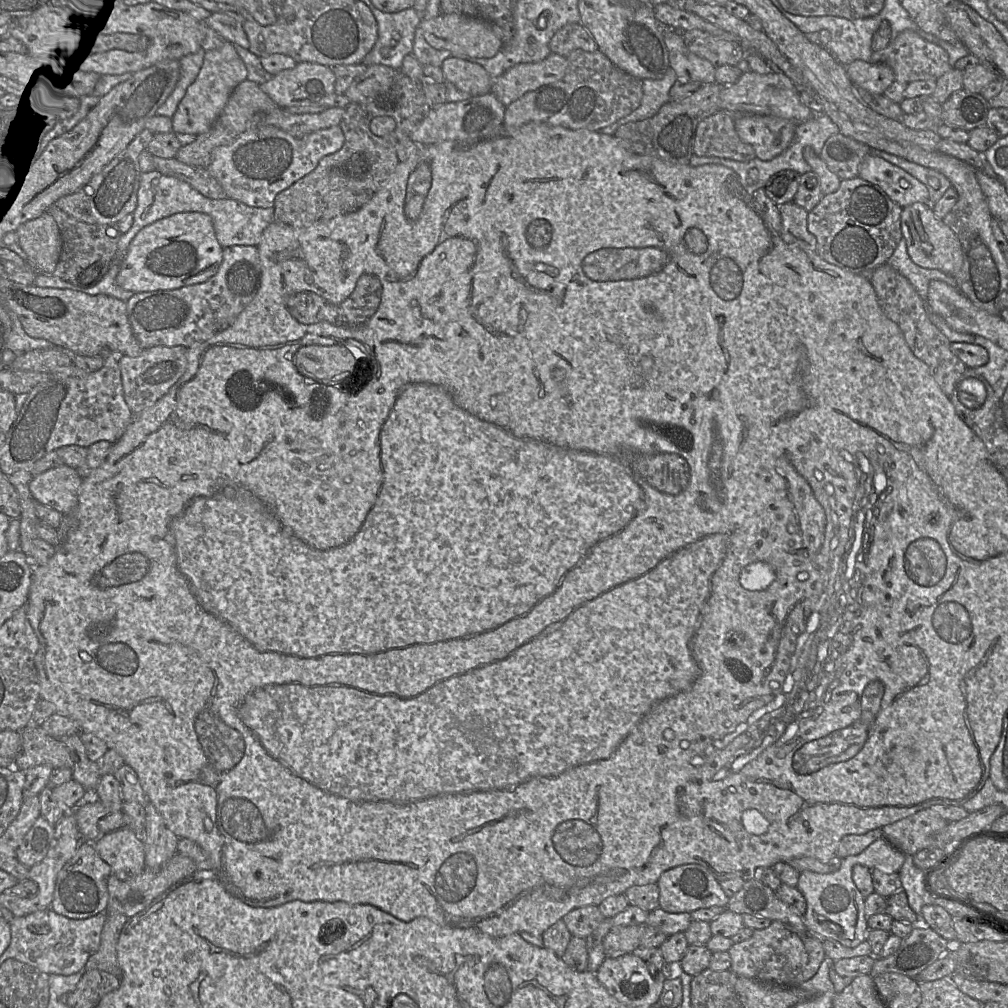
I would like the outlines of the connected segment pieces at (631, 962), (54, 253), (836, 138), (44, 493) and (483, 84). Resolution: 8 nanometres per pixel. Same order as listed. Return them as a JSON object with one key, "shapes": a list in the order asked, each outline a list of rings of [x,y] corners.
{"shapes":[[[[628,953],[617,958],[606,957],[596,972],[596,977],[609,994],[630,1007],[658,1006],[666,979],[660,971],[653,969],[637,953]]],[[[43,213],[15,231],[15,243],[26,254],[27,263],[37,272],[53,275],[62,248],[59,228],[51,215]]],[[[839,132],[829,137],[820,157],[841,180],[847,180],[858,177],[860,164],[870,149]]],[[[61,465],[33,477],[29,489],[38,503],[64,515],[76,507],[81,484],[82,477],[76,469]]],[[[450,57],[443,61],[440,68],[445,83],[452,83],[471,97],[491,92],[491,79],[484,68],[478,64]]]]}

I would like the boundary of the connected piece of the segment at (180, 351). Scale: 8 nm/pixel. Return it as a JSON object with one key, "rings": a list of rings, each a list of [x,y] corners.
{"rings":[[[154,346],[136,357],[124,355],[120,358],[124,399],[133,416],[163,397],[185,373],[188,364],[187,350],[184,346]]]}

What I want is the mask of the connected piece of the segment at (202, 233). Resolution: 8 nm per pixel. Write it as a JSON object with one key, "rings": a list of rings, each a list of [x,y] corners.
{"rings":[[[182,212],[142,228],[131,241],[116,277],[119,287],[138,292],[173,290],[207,281],[216,274],[223,258],[211,217],[201,212]]]}

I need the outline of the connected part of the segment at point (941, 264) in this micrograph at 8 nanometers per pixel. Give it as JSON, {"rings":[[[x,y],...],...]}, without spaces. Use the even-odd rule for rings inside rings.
{"rings":[[[916,202],[903,207],[901,232],[906,241],[908,255],[915,264],[923,268],[940,270],[952,277],[961,269],[963,253],[960,241],[942,220],[935,217],[932,205]]]}

